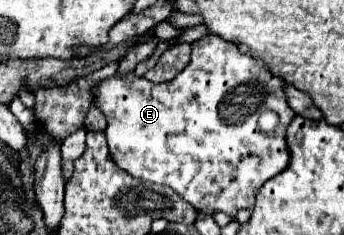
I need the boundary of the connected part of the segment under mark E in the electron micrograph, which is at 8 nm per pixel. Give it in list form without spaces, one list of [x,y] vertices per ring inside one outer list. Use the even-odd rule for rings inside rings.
[[[208,34],[192,44],[190,64],[174,80],[150,84],[134,74],[128,74],[126,78],[112,76],[94,88],[94,104],[106,114],[108,148],[118,168],[134,178],[172,186],[200,214],[224,212],[234,218],[238,210],[254,206],[256,192],[264,180],[274,178],[290,164],[286,128],[292,122],[294,112],[286,102],[284,84],[286,82],[280,80],[280,76],[274,76],[262,60],[242,54],[236,44],[216,34]],[[262,110],[278,114],[280,122],[274,132],[262,132],[258,128]]]

